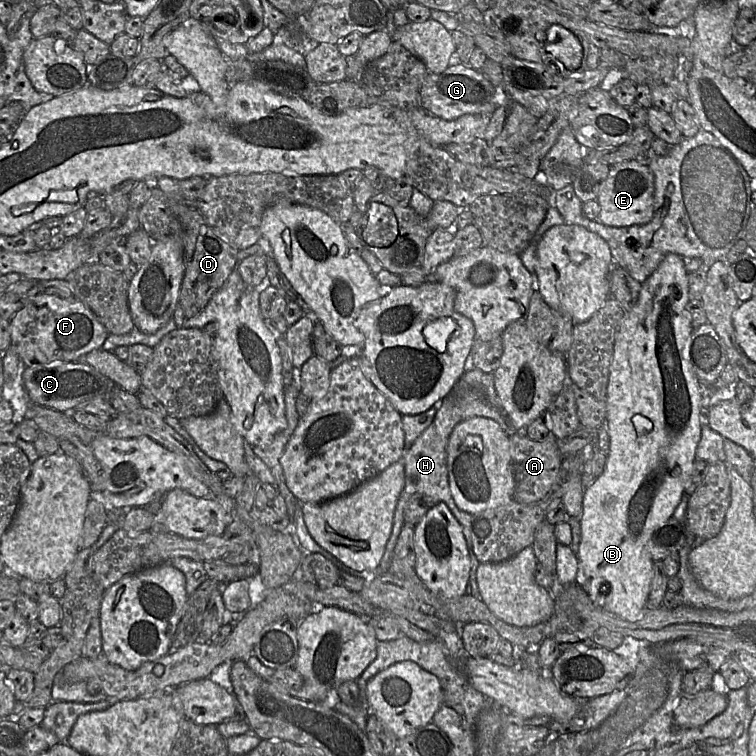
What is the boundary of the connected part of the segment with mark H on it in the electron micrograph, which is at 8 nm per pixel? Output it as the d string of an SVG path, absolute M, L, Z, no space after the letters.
M472 368L465 372L450 395L439 403L436 416L431 425L416 439L409 449L405 450L402 456L405 466L405 485L397 502L391 536L387 542L379 567L375 570L376 575L382 573L389 561L391 552L393 553L394 543L402 523L402 515L404 515L405 507L410 499L409 496L415 493L422 493L429 497L433 501L433 504L439 502L445 503L461 524L471 560L469 576L471 595L480 599L476 579L478 559L474 554L472 545L472 515L457 507L451 494L447 469L447 444L454 427L462 420L475 416L491 418L497 421L510 437L514 434L513 430L515 428L502 410L501 401L495 388L494 374Z

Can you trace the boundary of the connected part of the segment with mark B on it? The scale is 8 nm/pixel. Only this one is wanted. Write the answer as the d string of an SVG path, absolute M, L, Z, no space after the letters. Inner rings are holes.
M670 253L659 264L652 275L641 284L638 300L634 307L625 313L625 317L616 335L613 358L610 365L609 383L606 396L606 427L610 438L610 449L602 474L584 489L582 512L580 515L580 543L577 553L578 572L576 584L578 584L589 596L590 600L598 607L617 615L626 621L634 621L646 606L651 579L653 575L653 559L648 550L648 541L653 531L663 525L672 517L676 506L679 504L684 490L690 484L692 476L695 452L701 438L701 425L706 419L704 408L701 407L702 385L700 385L689 360L690 337L693 331L691 316L686 306L688 297L688 272L685 269L684 259L680 255ZM601 587L607 588L606 597L602 595Z

